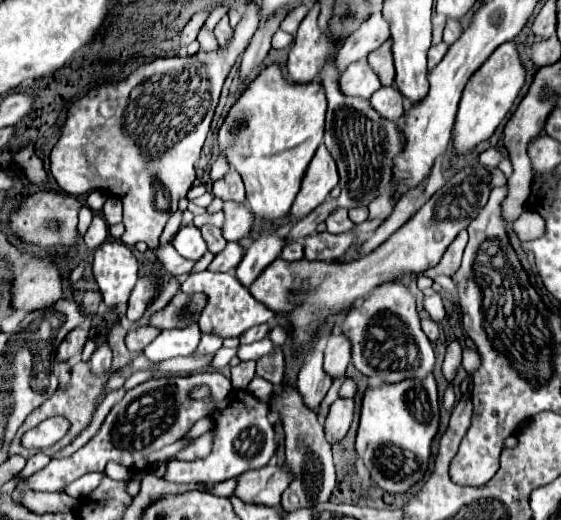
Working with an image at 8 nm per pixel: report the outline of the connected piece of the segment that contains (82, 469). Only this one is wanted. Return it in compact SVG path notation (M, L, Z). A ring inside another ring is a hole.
M192 373L192 375L176 375L176 377L158 377L150 379L130 391L126 391L124 399L112 407L108 417L104 419L100 431L74 455L52 459L44 469L36 471L24 481L24 487L30 491L46 491L46 493L62 493L68 483L80 479L92 471L104 471L108 461L116 461L130 469L132 473L148 471L150 463L146 461L152 451L158 451L178 439L182 439L192 425L212 415L218 401L226 399L230 391L230 379L222 373ZM206 385L210 389L210 399L192 399L190 391Z

